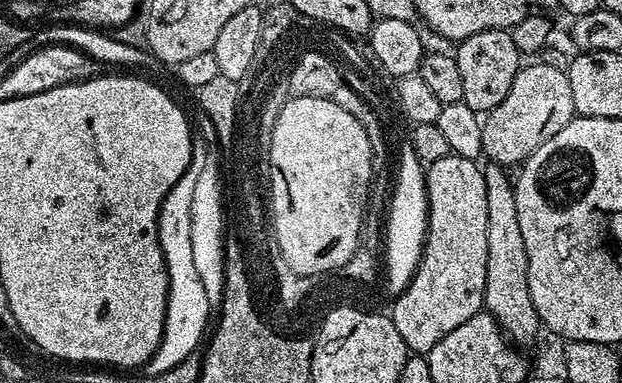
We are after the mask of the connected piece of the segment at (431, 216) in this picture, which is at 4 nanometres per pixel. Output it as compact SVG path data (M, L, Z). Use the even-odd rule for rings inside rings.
M454 155L437 159L437 163L426 166L427 187L427 235L423 255L415 277L406 290L393 301L389 316L397 335L405 339L408 350L415 355L426 355L434 345L449 331L461 327L465 319L473 319L483 308L485 291L485 267L487 266L487 248L485 247L485 179L483 170L469 157Z

